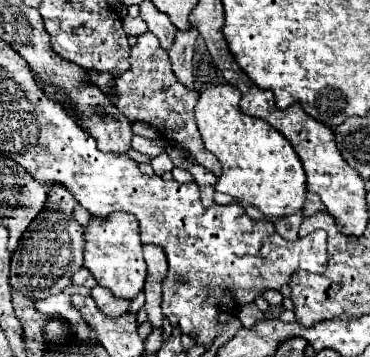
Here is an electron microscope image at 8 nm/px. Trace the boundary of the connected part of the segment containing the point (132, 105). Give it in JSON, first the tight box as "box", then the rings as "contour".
{"box":[112,32,222,176],"contour":[[[146,32],[146,34],[138,36],[138,44],[130,48],[130,70],[116,78],[116,90],[118,90],[118,94],[114,96],[112,104],[130,122],[152,124],[164,140],[184,146],[214,176],[222,174],[222,166],[220,166],[218,158],[204,148],[204,142],[202,142],[196,122],[194,122],[194,106],[196,106],[200,94],[196,90],[186,90],[180,82],[176,82],[176,76],[170,68],[168,52],[162,50],[162,46],[160,46],[158,38],[154,38],[154,34]]]}

